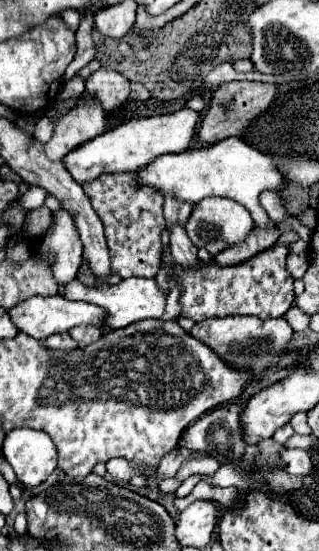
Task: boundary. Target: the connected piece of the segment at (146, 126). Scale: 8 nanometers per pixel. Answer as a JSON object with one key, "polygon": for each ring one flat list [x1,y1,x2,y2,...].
{"polygon":[[180,109,170,115,156,115,156,117,142,117,122,123,120,127,98,135,96,139,76,147,64,157,64,165,76,183,84,185,100,175,114,175,114,173,128,173,144,167,152,159,164,153,180,153,190,147,192,137,196,135,196,121,198,113,190,109]]}

